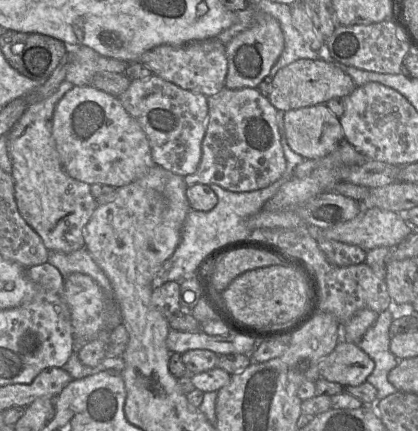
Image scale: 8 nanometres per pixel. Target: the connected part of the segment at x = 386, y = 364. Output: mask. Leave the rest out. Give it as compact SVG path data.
M393 307L379 313L376 321L357 344L375 363L374 370L367 377L367 381L376 388L377 400L381 400L397 391L388 381L388 373L399 362L389 348L389 328L396 316L397 311Z

